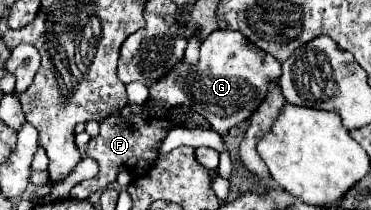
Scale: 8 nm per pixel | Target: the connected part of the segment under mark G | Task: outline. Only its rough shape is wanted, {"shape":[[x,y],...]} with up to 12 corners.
{"shape":[[215,30],[199,66],[151,86],[149,104],[191,104],[219,134],[251,118],[281,64]]}

